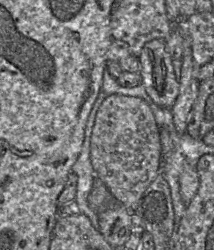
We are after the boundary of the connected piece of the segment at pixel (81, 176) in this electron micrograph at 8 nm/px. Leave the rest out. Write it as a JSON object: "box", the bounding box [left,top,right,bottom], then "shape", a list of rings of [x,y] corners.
{"box":[71,133,99,231],"shape":[[[85,133],[80,153],[71,167],[71,173],[75,173],[78,177],[75,202],[81,210],[81,214],[86,215],[92,226],[99,231],[98,216],[88,202],[88,196],[95,179],[95,172],[90,157],[89,137],[91,136],[85,136]]]}

